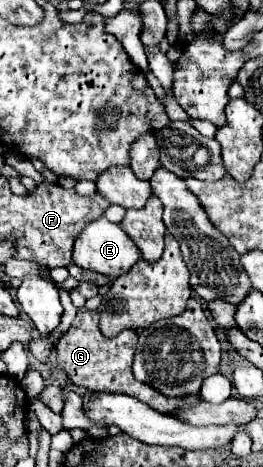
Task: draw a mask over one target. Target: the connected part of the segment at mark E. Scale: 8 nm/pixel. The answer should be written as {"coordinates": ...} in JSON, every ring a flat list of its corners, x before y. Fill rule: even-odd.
{"coordinates":[[98,218,98,220,90,222,84,228,84,232,78,236,78,240,74,244,74,256,72,256,72,260,80,268,94,270,94,272,106,274,110,278,118,278,124,272,128,272,140,260,140,250,136,248,136,244,132,244,132,240,128,238,128,234,118,224,112,224,106,218]]}

